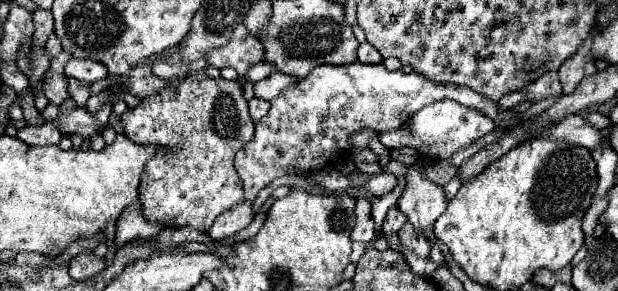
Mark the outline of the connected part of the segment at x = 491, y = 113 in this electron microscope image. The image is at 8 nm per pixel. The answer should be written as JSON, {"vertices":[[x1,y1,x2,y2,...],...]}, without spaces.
{"vertices":[[355,62,347,66,317,66,305,80,273,98,267,116,255,124,253,140,237,152,235,170,245,186,245,200,253,202,259,190,291,170,313,172,337,166,341,162,341,152,351,148,349,136,353,132,363,128,371,128,375,132,395,130,425,104,443,98,477,108,485,116,499,120,505,126,517,126,517,114,513,110,501,112,495,102,465,86,459,88,453,84,437,84,425,80,417,72,389,72,383,68,383,64]]}

